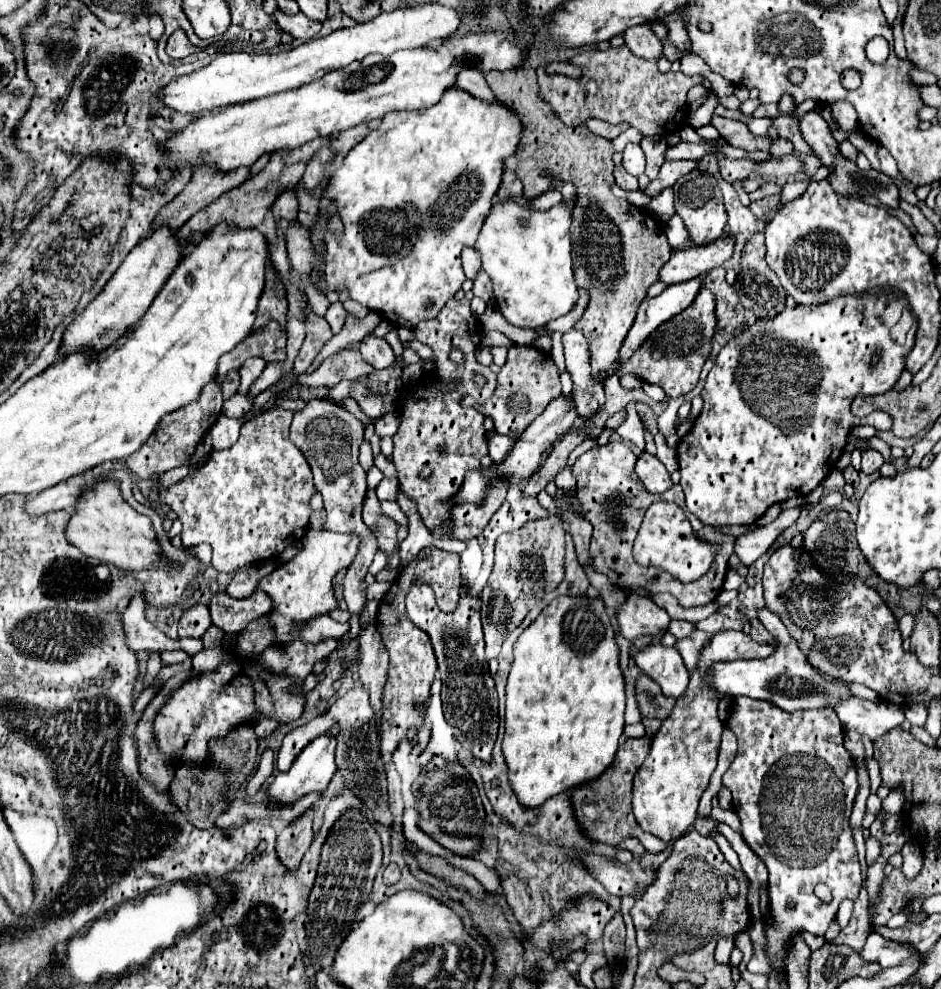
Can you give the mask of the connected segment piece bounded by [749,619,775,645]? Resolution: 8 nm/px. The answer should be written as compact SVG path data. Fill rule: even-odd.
M751 619L751 633L749 633L749 637L755 639L757 643L767 643L767 645L775 643L775 637L759 623L759 619Z

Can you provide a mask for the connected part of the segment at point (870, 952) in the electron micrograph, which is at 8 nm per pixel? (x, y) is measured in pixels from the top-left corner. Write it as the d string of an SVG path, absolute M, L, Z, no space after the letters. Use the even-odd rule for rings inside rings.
M871 933L865 941L865 947L861 949L861 959L867 963L879 963L881 967L893 967L913 953L917 951L913 951L909 945L893 943L883 939L879 933Z

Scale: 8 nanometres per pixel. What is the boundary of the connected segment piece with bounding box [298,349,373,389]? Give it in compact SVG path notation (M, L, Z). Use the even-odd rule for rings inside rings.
M343 349L331 357L327 357L319 369L311 374L301 374L298 378L298 385L313 387L327 387L333 389L343 379L359 379L363 375L373 373L373 367L369 367L367 361L361 359L359 351Z

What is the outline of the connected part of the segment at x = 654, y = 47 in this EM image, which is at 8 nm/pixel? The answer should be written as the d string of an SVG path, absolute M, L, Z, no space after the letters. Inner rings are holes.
M637 25L637 27L629 27L625 33L623 33L623 39L625 39L625 45L631 49L633 55L641 57L641 59L647 59L647 61L657 61L663 53L663 47L661 47L661 41L653 35L651 27L649 25Z

